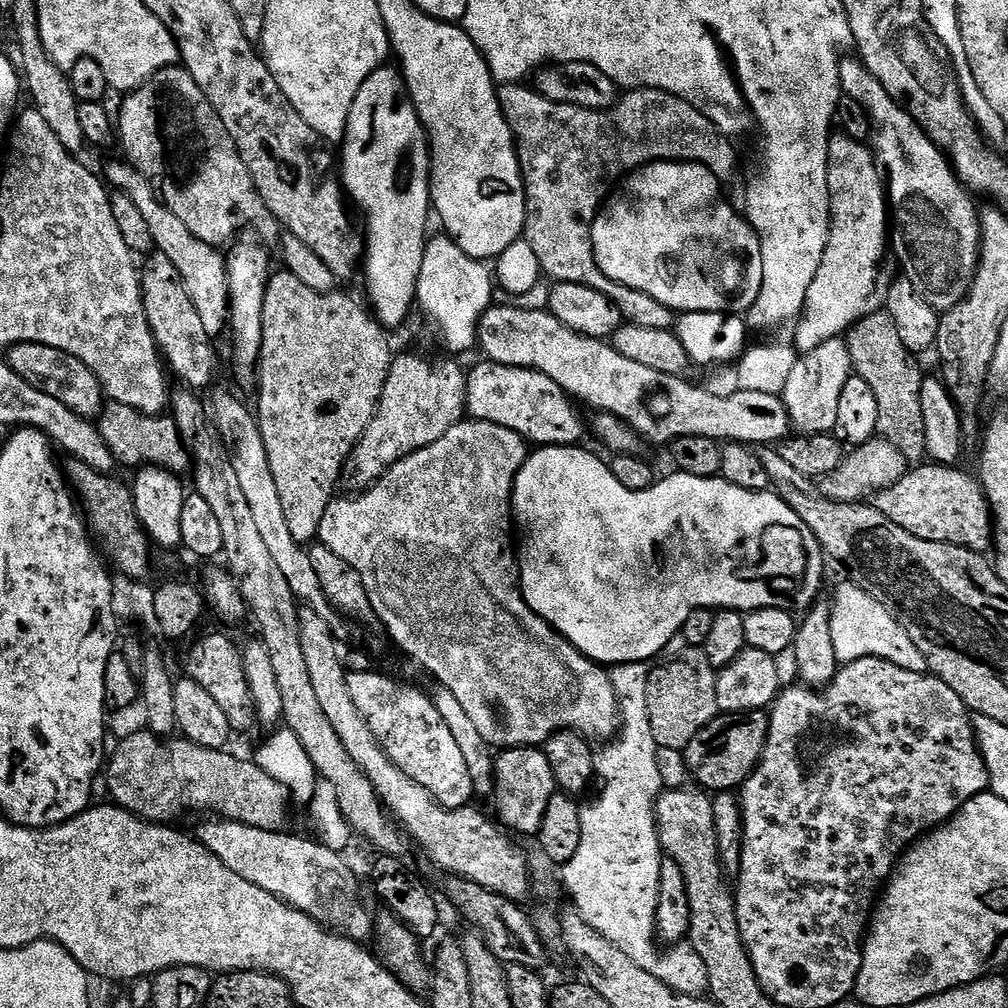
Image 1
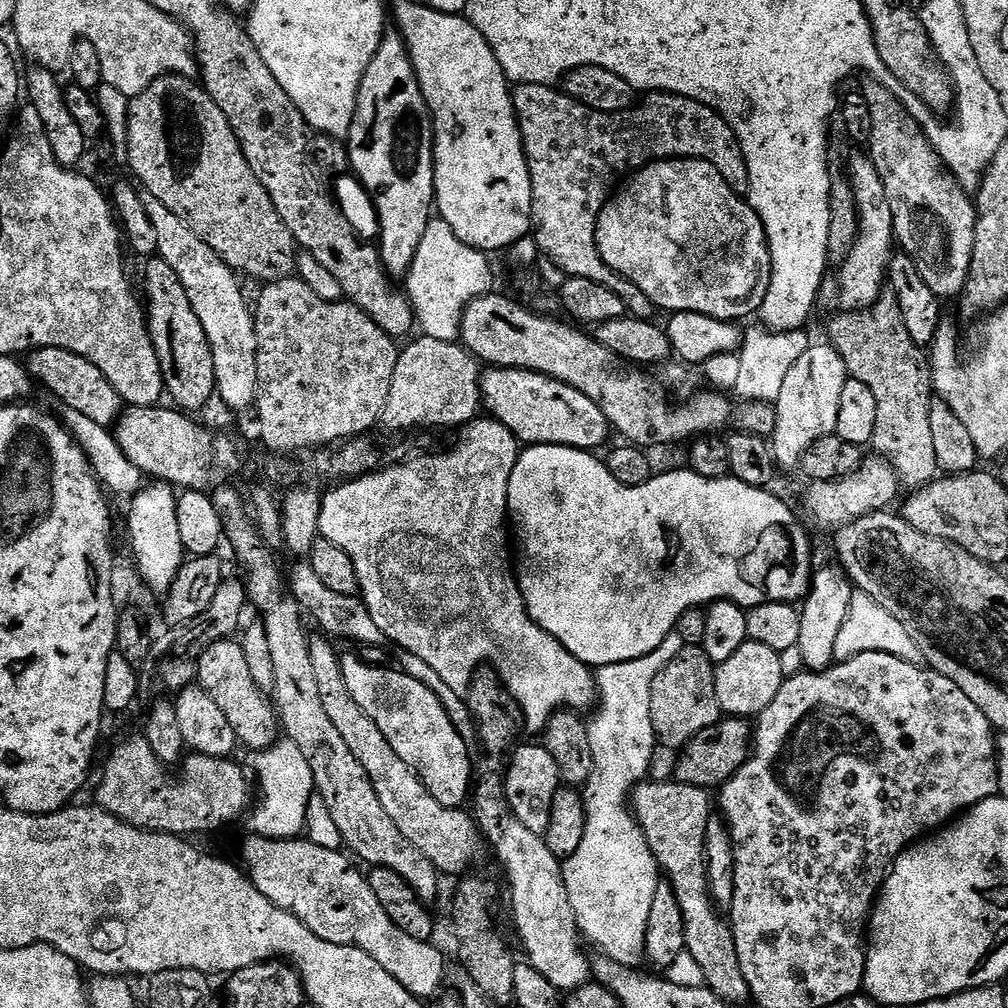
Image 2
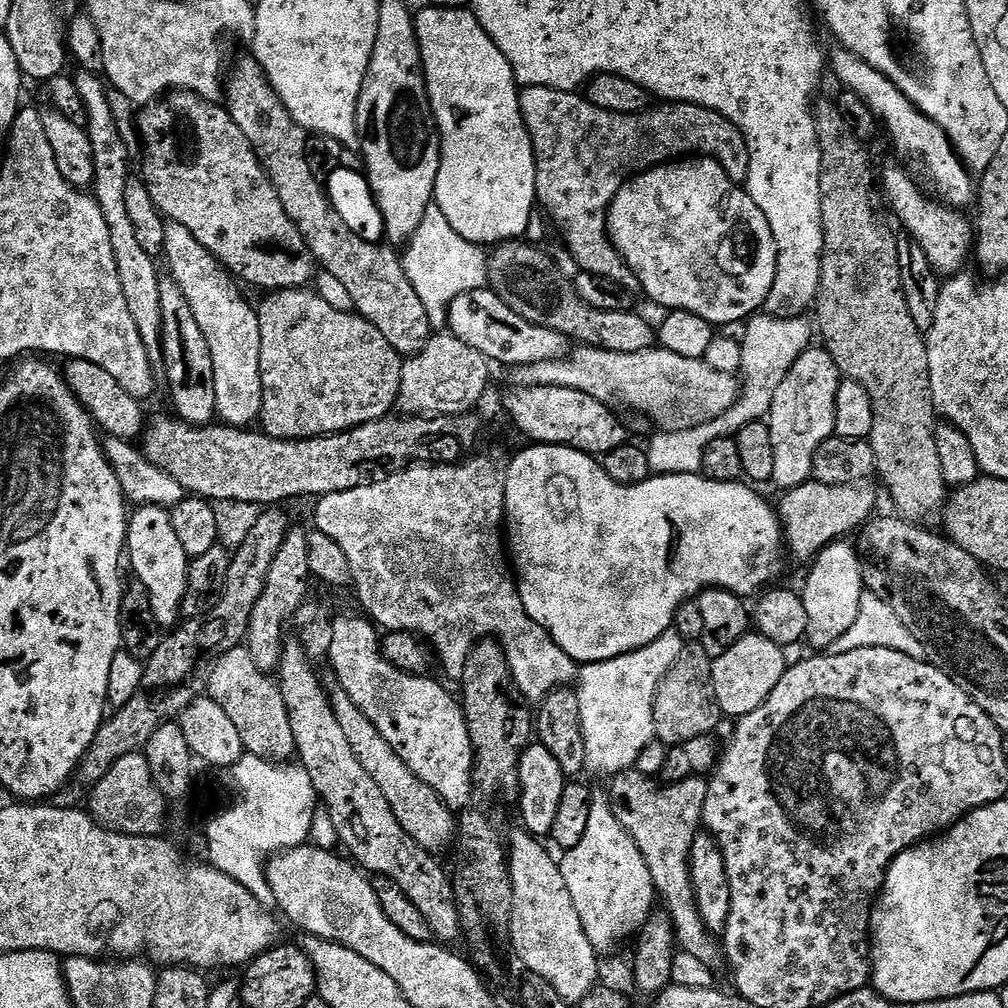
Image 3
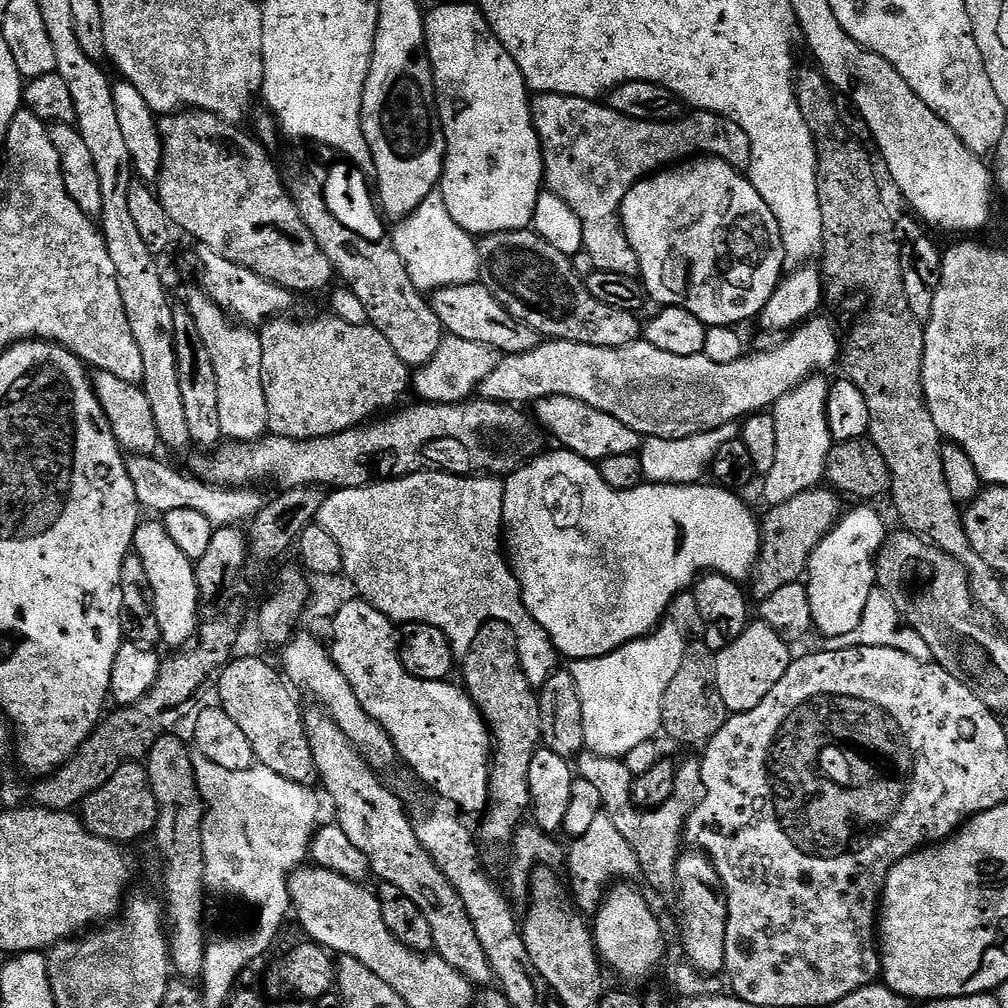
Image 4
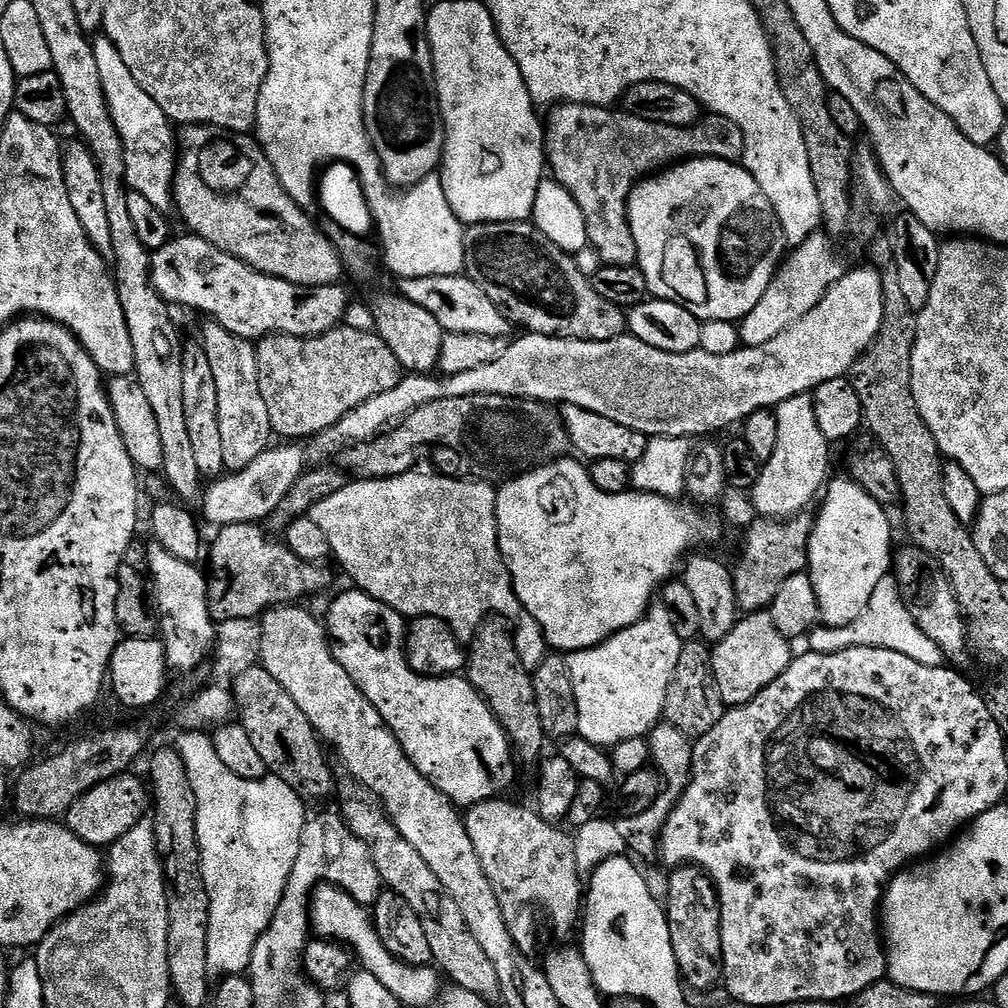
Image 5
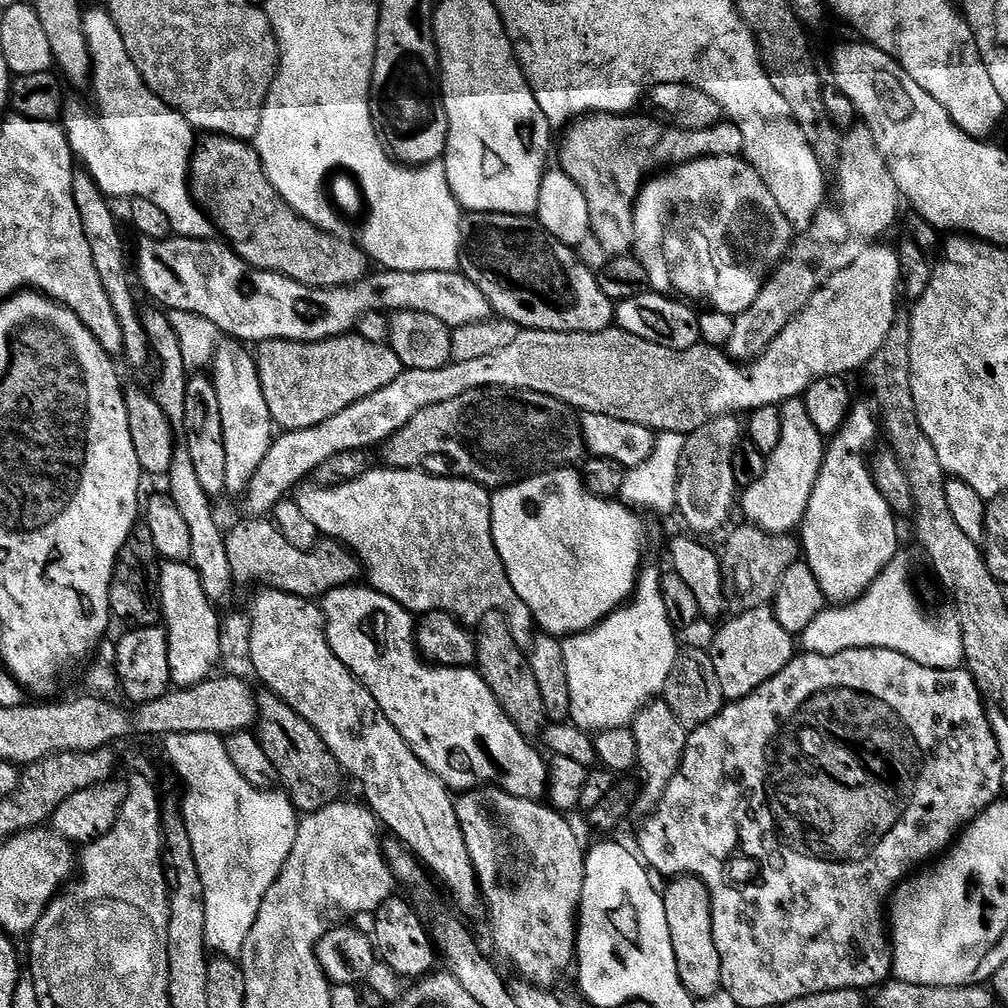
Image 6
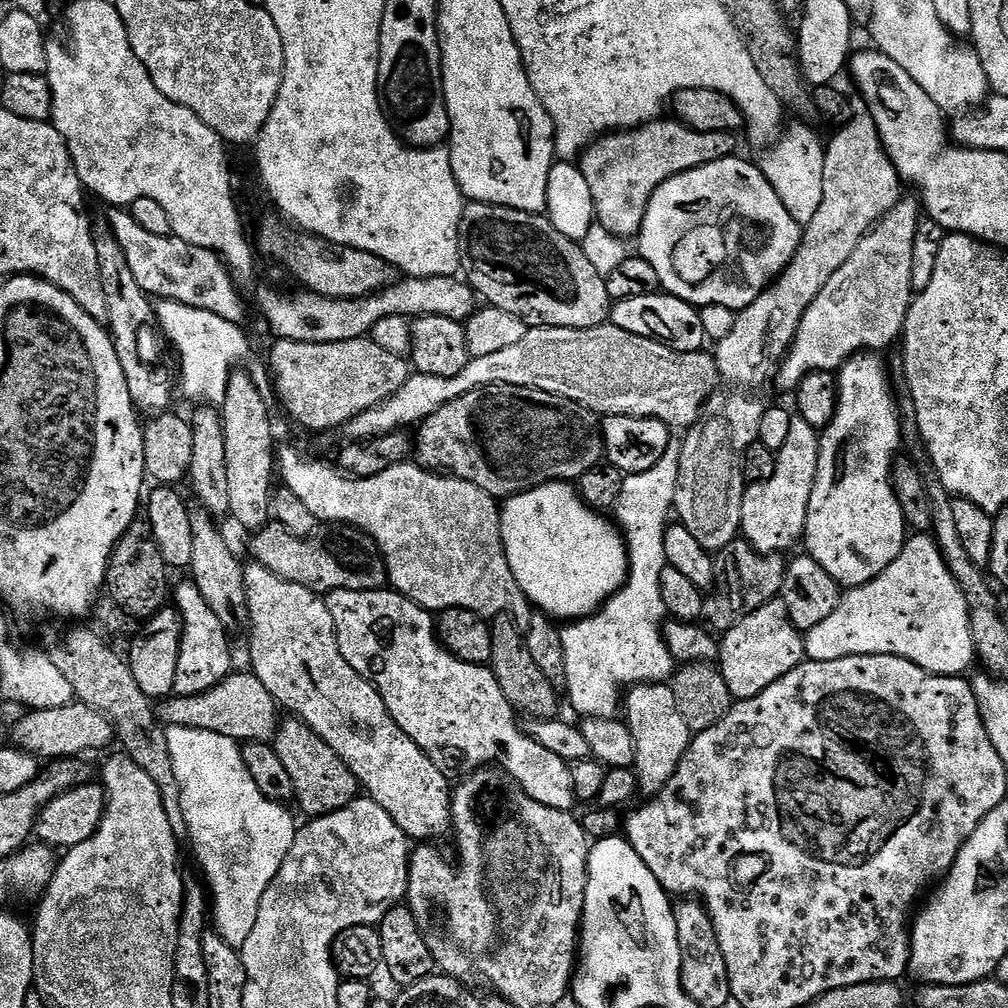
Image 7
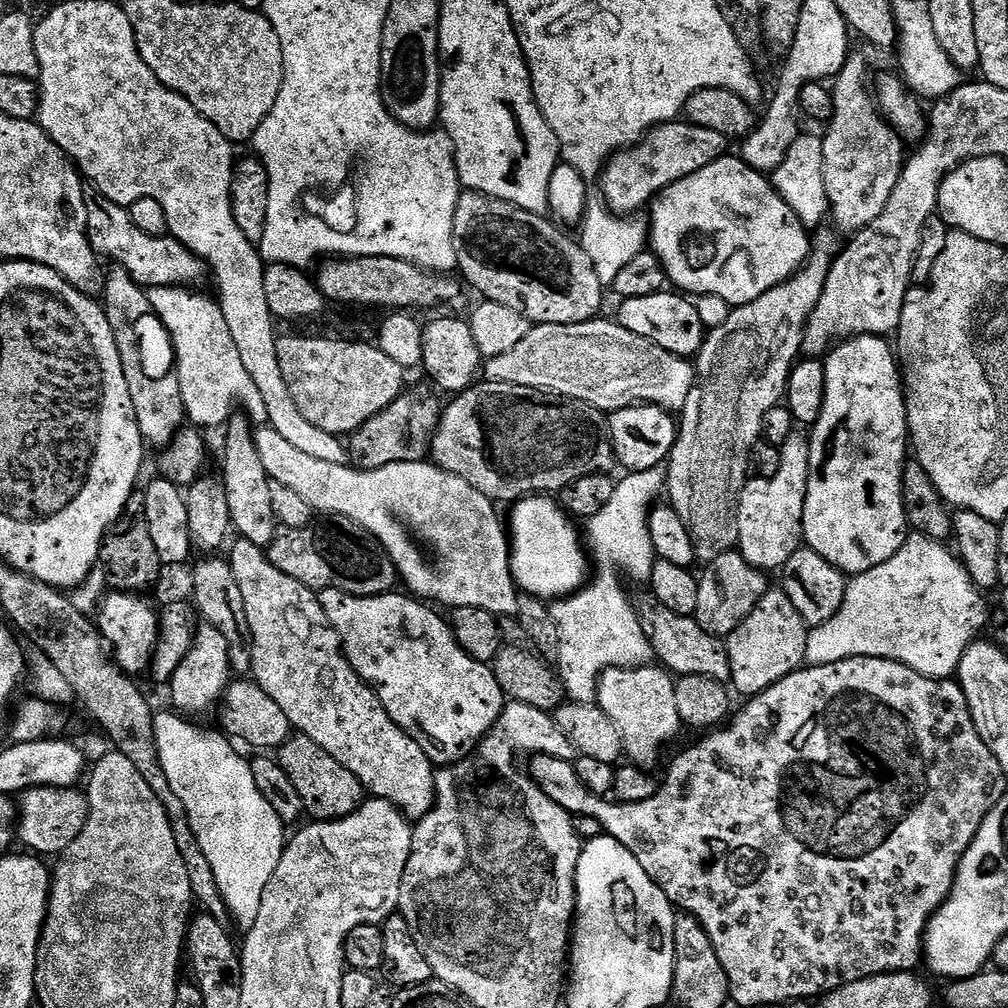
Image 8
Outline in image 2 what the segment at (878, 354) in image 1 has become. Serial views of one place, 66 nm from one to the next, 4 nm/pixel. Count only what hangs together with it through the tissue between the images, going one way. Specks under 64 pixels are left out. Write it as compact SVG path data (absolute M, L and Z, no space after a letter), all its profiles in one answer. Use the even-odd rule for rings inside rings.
M881 298L868 308L835 314L828 324L827 339L838 350L842 362L846 362L849 377L863 382L874 393L874 403L878 405L871 447L892 463L905 489L926 486L937 479L938 469L930 431L932 365L925 349L914 342L895 298Z

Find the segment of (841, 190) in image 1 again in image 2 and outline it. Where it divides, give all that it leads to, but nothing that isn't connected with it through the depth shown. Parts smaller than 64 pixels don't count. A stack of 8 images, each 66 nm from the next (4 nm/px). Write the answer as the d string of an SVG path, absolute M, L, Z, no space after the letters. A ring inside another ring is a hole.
M871 155L854 157L848 164L848 172L858 217L856 241L843 260L839 261L836 281L832 281L832 278L825 279L822 300L823 303L825 300L828 304L837 304L837 309L855 312L857 308L868 308L881 299L883 292L880 291L883 288L885 291L886 277L894 255L894 237L890 202L886 202L886 186L882 186L882 178Z

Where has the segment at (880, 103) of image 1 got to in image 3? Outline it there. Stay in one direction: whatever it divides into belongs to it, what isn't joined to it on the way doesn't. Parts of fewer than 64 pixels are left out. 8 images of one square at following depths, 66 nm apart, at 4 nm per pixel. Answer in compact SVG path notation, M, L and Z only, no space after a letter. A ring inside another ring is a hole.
M904 168L885 170L884 192L888 195L888 204L893 214L900 219L899 227L912 236L914 242L922 246L922 250L926 250L926 258L930 258L930 266L937 276L954 276L965 267L964 259L967 256L969 259L974 248L974 228L970 220L963 216L963 211L949 207L931 195L928 197Z

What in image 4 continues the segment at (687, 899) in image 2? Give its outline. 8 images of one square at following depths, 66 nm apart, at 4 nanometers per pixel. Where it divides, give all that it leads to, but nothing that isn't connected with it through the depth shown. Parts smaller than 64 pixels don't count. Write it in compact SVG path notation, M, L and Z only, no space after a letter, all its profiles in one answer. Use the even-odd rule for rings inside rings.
M583 751L578 757L578 772L581 777L594 786L598 786L598 794L602 794L604 803L603 811L618 826L618 834L630 842L630 850L638 858L640 867L640 876L656 892L661 892L669 898L676 895L676 867L680 861L682 845L685 843L684 827L688 821L688 815L691 814L696 804L700 801L704 791L702 786L702 770L700 769L699 759L693 758L685 764L681 763L676 769L676 781L674 790L666 802L662 802L657 808L643 809L637 808L636 803L632 801L632 782L633 775L629 768L618 768L618 760L615 756L599 756L590 751Z

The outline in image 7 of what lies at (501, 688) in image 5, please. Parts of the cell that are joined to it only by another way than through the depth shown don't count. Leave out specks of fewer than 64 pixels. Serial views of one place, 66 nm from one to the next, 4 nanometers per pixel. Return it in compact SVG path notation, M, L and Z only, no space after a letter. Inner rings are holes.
M497 614L491 617L492 641L492 673L498 678L498 686L502 686L502 694L511 702L517 713L527 715L534 720L555 720L561 715L558 689L552 685L538 670L534 658L530 658L530 650L524 644L521 629L515 620L507 614Z

